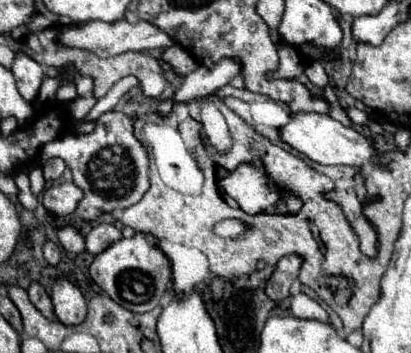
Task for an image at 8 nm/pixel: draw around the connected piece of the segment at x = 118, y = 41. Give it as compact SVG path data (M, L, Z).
M126 19L114 21L114 23L106 23L106 21L88 21L88 23L64 27L62 33L60 33L60 43L68 45L68 47L88 49L88 51L96 53L98 57L110 57L110 55L118 55L118 53L126 53L126 51L166 49L166 47L176 45L176 41L170 39L170 35L166 35L162 29L150 25L148 21L138 21L138 23L132 25L132 23L128 23Z

